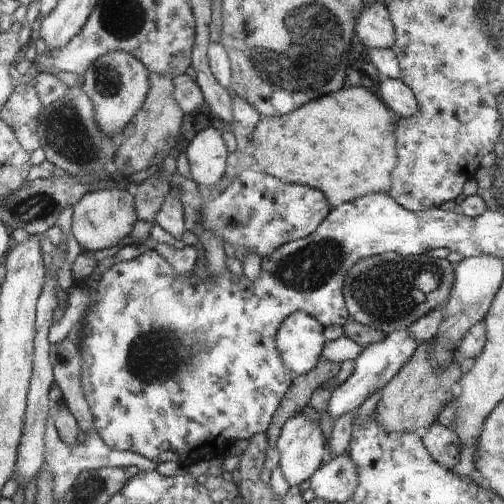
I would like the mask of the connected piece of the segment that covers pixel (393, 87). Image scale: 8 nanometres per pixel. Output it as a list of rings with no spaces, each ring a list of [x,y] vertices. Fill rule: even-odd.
[[[382,78],[380,98],[397,118],[412,118],[418,112],[414,93],[401,80]]]

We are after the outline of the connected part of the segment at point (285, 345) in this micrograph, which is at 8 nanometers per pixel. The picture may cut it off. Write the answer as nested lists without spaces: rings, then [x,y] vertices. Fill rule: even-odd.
[[[304,311],[292,313],[283,320],[275,344],[286,370],[300,376],[318,364],[325,343],[324,329],[317,315]]]

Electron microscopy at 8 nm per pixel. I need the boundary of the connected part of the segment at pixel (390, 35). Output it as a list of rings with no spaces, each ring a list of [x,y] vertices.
[[[384,2],[364,5],[364,10],[355,17],[355,39],[370,49],[394,46],[395,32]]]

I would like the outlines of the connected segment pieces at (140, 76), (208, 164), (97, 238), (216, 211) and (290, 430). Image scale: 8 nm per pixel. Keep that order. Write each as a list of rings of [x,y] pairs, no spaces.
[[[115,51],[96,60],[83,76],[82,88],[92,102],[96,127],[106,136],[118,138],[135,119],[147,99],[150,84],[146,66],[130,53]]]
[[[201,130],[185,150],[190,174],[199,186],[213,187],[224,176],[229,152],[220,131]]]
[[[97,188],[87,192],[74,206],[71,232],[80,246],[86,250],[104,250],[116,246],[124,236],[132,232],[138,220],[134,212],[134,200],[128,191],[118,188]]]
[[[240,167],[239,174],[214,200],[202,208],[202,224],[206,230],[220,236],[231,250],[257,252],[261,257],[271,254],[280,245],[312,234],[328,216],[331,206],[323,192],[308,185],[285,183],[269,174]]]
[[[296,414],[284,423],[276,447],[280,452],[279,467],[289,486],[302,484],[321,467],[322,460],[325,458],[325,445],[319,422],[312,420],[305,414]]]

